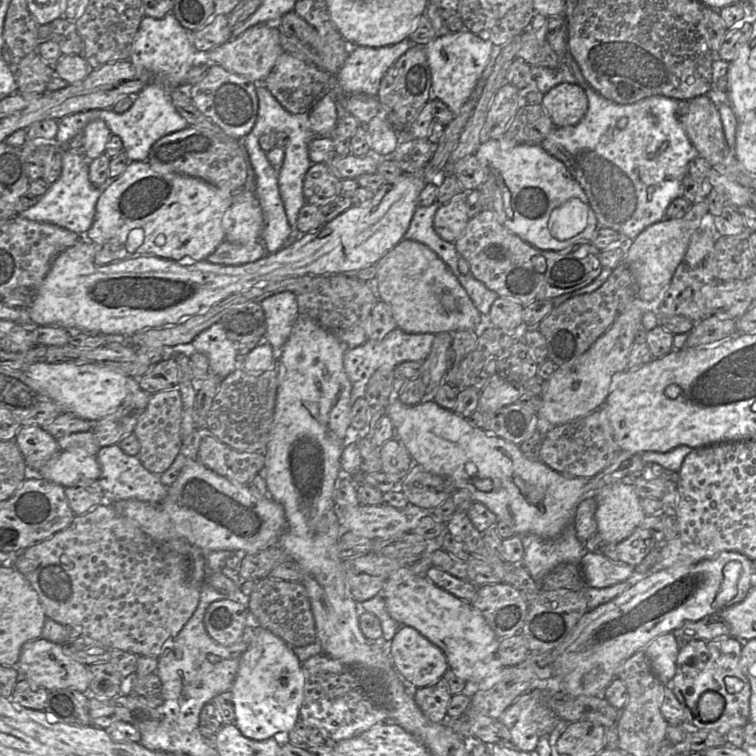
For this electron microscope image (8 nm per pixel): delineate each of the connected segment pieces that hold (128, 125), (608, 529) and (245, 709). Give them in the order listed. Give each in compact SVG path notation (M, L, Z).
M162 82L148 83L136 96L133 105L124 113L118 114L112 109L90 110L66 116L58 121L56 143L62 145L72 139L91 121L102 120L112 135L118 136L123 143L124 152L130 161L147 161L154 143L170 133L186 129L188 122L177 112L170 96L171 91Z
M627 480L604 486L595 497L597 533L606 543L617 544L626 539L646 516L641 498Z
M257 626L248 649L241 656L238 672L230 690L235 712L234 724L243 736L257 741L272 738L278 733L289 733L300 720L304 685L302 662L293 648L268 629Z

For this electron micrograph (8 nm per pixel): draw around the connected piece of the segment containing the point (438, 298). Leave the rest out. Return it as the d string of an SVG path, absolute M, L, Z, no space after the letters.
M402 239L376 264L377 273L373 286L380 300L391 309L397 328L406 333L453 333L459 330L474 330L479 337L490 326L488 315L482 315L474 306L465 289L448 266L426 245L409 239Z

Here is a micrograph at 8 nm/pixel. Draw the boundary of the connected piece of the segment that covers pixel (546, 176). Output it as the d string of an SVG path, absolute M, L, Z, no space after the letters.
M489 139L481 142L474 154L484 168L485 180L492 182L492 210L496 219L511 233L540 250L559 253L570 253L576 244L592 242L599 225L589 203L588 219L579 234L563 241L551 235L548 221L552 210L571 198L584 202L588 198L565 164L550 155L540 144L520 144L504 150L499 139Z

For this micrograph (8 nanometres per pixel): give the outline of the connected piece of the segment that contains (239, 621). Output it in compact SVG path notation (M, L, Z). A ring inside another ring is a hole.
M225 598L208 606L204 615L204 626L215 642L222 646L230 646L242 637L248 615L248 607Z

